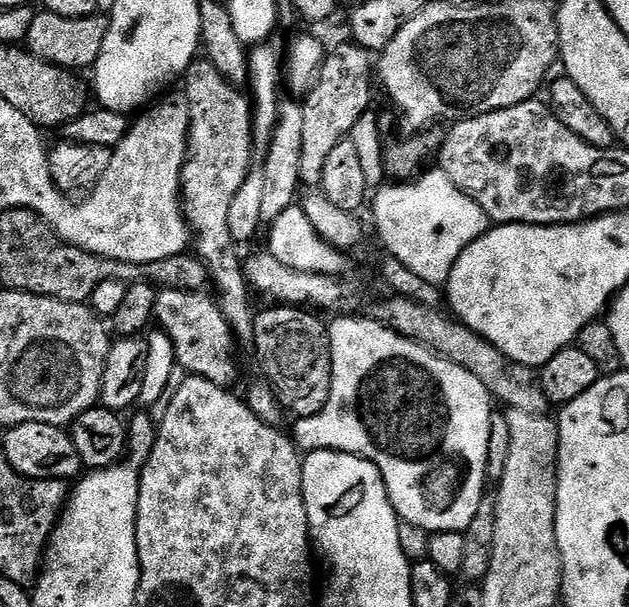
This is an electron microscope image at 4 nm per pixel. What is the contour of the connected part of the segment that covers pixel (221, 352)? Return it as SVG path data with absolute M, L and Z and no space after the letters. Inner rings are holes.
M177 288L163 289L156 298L155 323L170 338L176 363L185 373L201 376L220 388L228 388L236 380L240 368L236 365L238 337L224 317L219 303L203 291L183 292Z

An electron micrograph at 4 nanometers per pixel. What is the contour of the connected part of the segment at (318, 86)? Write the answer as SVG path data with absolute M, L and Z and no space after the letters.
M347 43L341 48L334 49L333 52L331 49L325 55L324 63L320 65L320 74L303 101L300 183L304 186L320 186L322 184L326 160L330 158L330 152L334 150L334 146L338 146L338 142L351 137L358 118L362 118L362 114L373 107L373 57L359 44Z

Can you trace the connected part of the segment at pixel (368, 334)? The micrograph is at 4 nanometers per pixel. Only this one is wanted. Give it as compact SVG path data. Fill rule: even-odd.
M361 318L361 320L336 319L338 320L328 324L330 346L332 347L330 398L324 409L318 414L305 416L295 421L294 443L296 447L304 454L329 448L335 452L345 452L366 458L380 468L382 482L386 482L390 502L403 523L422 526L430 534L433 532L467 532L470 522L474 522L474 514L478 514L478 506L482 502L482 498L486 495L484 484L486 485L487 439L492 429L494 411L492 395L486 390L486 386L482 386L482 382L478 382L478 378L474 378L474 374L470 374L470 370L462 370L462 366L454 366L454 362L444 360L441 356L435 356L428 348L423 348L421 344L416 344L413 340L402 338L398 333L390 331L389 328L377 326L373 320L367 318ZM447 460L461 460L462 463L468 464L468 468L436 468L439 464L446 463Z

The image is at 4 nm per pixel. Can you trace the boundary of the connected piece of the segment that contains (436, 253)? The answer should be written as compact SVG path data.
M439 170L425 171L423 176L407 182L385 183L375 196L371 201L372 216L376 219L376 232L384 243L383 251L419 278L429 281L438 278L436 276L451 277L462 250L490 227L482 206Z

